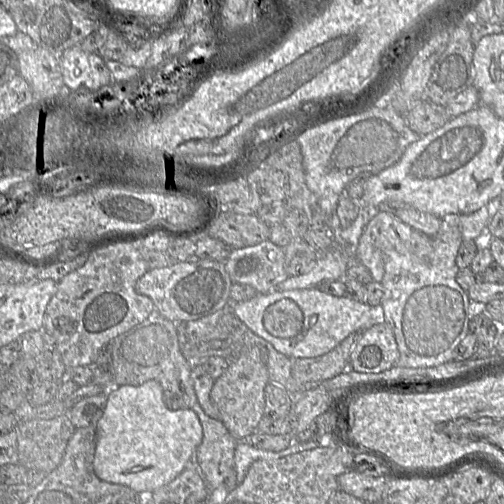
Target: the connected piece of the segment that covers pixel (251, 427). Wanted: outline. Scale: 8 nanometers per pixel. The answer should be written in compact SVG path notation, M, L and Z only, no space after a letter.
M252 347L229 361L226 371L214 381L211 399L220 413L220 420L231 435L237 440L249 439L264 416L265 387L270 381L268 369L258 347Z

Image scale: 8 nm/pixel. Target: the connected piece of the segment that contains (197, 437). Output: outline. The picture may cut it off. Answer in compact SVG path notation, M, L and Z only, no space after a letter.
M155 380L147 381L140 386L115 385L113 388L108 388L107 404L102 417L96 424L96 449L93 467L98 478L106 482L127 486L139 494L150 495L155 490L173 481L185 469L187 463L193 461L193 455L203 438L203 428L199 417L196 412L189 408L177 410L169 409L164 402L163 391L161 384Z

